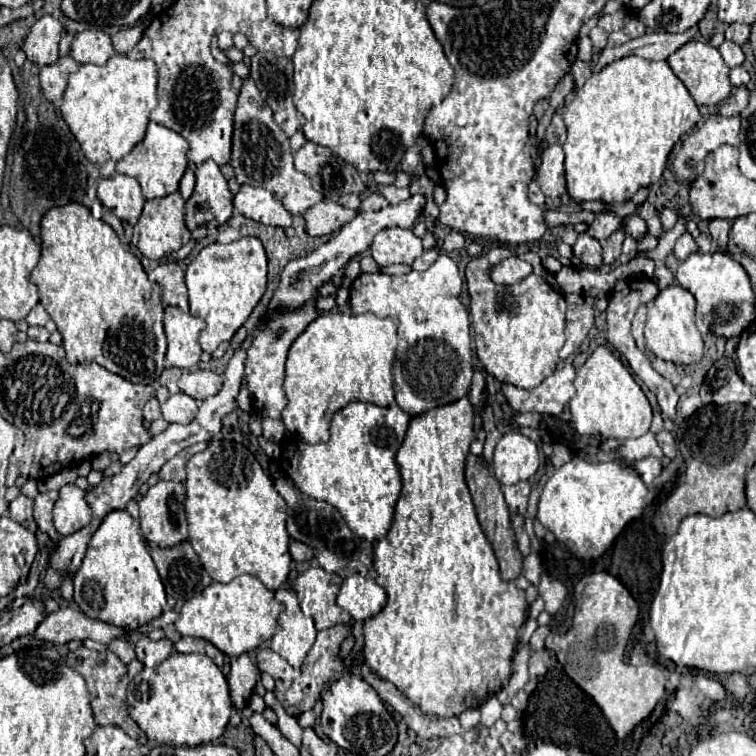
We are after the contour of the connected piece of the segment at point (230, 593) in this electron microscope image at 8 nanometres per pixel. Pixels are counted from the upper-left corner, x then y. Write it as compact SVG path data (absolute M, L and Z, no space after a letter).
M243 574L231 580L229 584L213 582L201 594L187 600L179 612L175 628L181 636L203 638L217 646L225 656L241 656L243 652L251 652L265 644L277 626L277 618L283 606L273 598L261 580L255 576Z

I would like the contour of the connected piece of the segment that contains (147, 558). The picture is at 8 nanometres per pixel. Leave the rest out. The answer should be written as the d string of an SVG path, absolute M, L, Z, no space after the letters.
M127 510L109 512L93 534L81 568L73 576L75 602L95 620L135 630L143 622L157 618L165 604L165 588L141 534L141 524Z

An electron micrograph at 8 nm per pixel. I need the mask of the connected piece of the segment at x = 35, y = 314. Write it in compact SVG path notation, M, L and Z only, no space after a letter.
M37 304L37 306L29 312L29 316L27 316L25 320L27 320L27 324L29 324L29 326L43 326L43 328L47 328L49 332L53 332L53 330L55 330L55 324L51 322L49 314L45 312L45 308L43 308L41 304Z

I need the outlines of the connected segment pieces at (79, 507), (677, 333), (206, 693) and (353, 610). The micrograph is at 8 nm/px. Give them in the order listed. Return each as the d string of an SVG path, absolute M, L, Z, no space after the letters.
M67 484L59 490L59 498L53 508L53 524L61 536L73 534L91 522L91 510L85 502L85 492L75 484Z
M667 286L657 294L649 306L647 324L645 324L647 348L661 360L673 364L693 364L703 356L703 338L695 326L695 298L689 290L681 286Z
M173 652L155 668L143 668L127 688L129 716L157 744L199 746L217 740L231 716L229 686L223 672L205 654Z
M351 574L341 584L337 604L351 614L353 620L367 620L375 616L387 602L385 590L361 574Z

